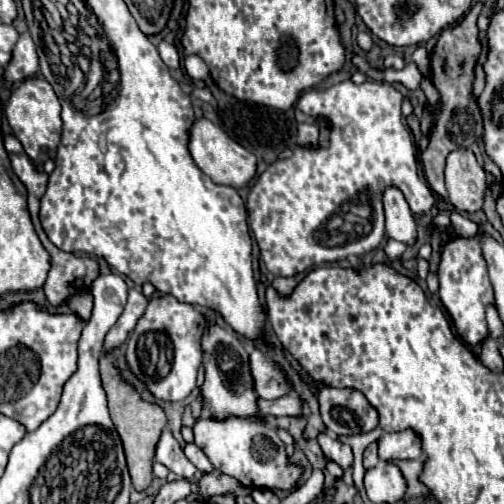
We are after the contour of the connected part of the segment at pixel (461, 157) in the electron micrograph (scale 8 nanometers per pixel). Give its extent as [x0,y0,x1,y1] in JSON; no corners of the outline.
[446,149,486,213]

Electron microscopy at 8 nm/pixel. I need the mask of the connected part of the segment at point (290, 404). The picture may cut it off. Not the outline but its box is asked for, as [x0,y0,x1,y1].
[258,395,304,417]

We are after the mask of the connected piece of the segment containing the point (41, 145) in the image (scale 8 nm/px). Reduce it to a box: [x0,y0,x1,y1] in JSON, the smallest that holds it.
[4,77,62,165]

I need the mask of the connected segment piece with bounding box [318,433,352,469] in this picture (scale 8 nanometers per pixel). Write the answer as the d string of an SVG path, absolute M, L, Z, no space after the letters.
M320 433L318 435L318 445L322 447L324 455L330 461L336 461L342 469L348 469L352 465L352 449L348 445L340 443L338 439L332 439L326 433Z

